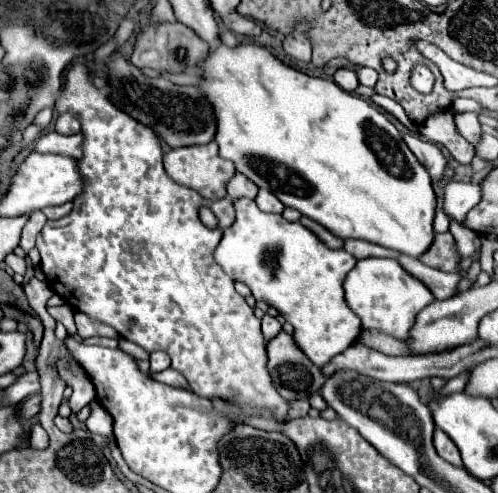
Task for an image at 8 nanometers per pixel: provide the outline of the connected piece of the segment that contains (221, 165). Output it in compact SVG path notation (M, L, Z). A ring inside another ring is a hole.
M209 142L203 146L185 146L185 148L173 148L163 156L163 166L165 172L181 186L193 188L197 190L203 198L225 198L225 186L229 182L229 178L235 174L235 166L233 162L229 164L229 160L223 160L219 156L217 144Z

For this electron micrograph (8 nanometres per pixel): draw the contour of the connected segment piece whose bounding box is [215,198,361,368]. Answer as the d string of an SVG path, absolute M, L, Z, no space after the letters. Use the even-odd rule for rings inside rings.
M243 198L233 202L237 220L231 228L223 232L223 240L219 242L215 250L215 260L217 264L237 282L243 282L251 288L255 300L263 300L269 306L273 306L289 324L293 324L295 332L293 338L299 344L299 348L305 352L305 356L315 362L319 368L323 368L333 356L343 352L353 344L357 334L361 334L361 322L359 318L349 310L343 298L343 280L349 274L349 270L355 266L355 258L341 250L329 250L327 244L317 240L301 222L287 222L281 214L265 214L257 208L255 200ZM281 250L277 258L275 268L265 268L265 254Z

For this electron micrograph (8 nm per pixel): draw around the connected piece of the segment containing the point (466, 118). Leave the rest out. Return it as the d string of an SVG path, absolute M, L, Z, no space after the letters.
M457 114L457 128L461 132L463 138L467 138L471 142L471 146L475 148L481 140L481 124L477 120L477 114Z

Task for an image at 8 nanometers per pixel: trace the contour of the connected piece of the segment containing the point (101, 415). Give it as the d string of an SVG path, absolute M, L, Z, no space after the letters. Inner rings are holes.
M93 402L89 406L91 406L91 416L85 422L89 432L101 434L101 436L113 436L113 420L111 420L109 412L105 412L105 408L101 408L97 402Z

